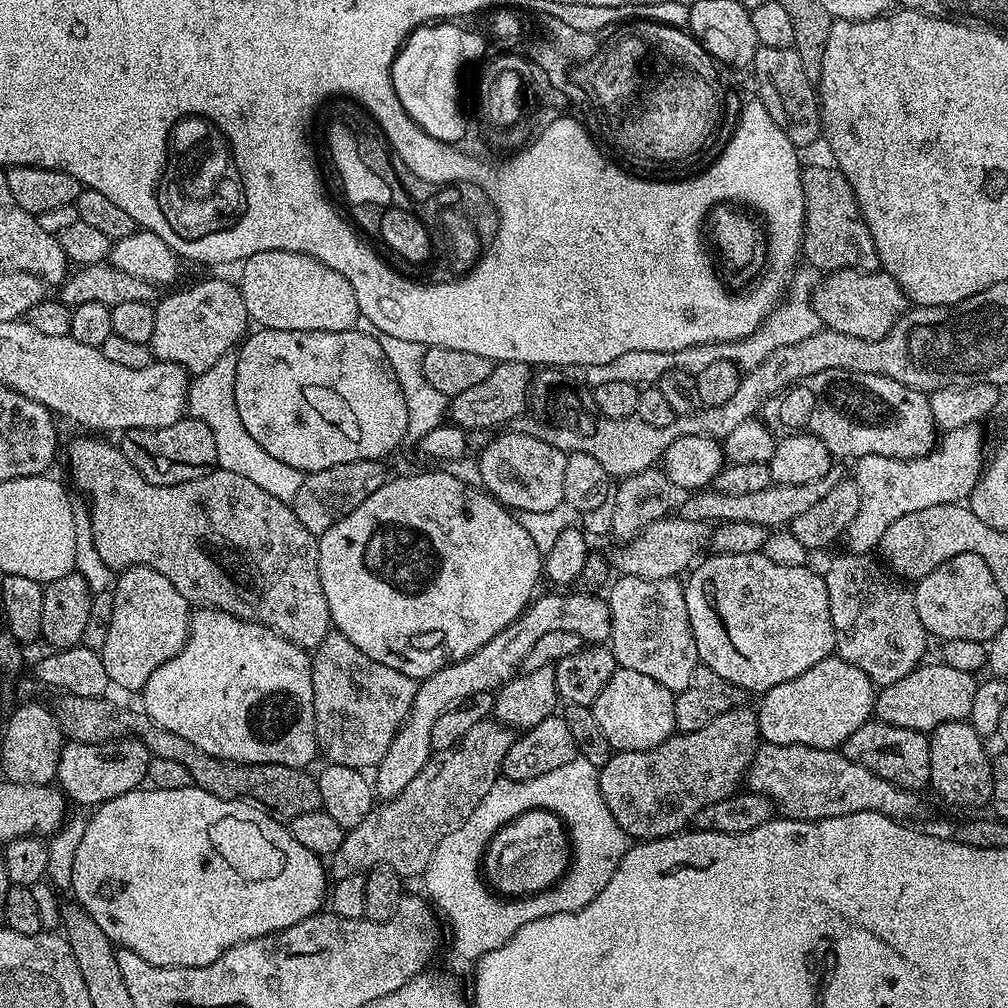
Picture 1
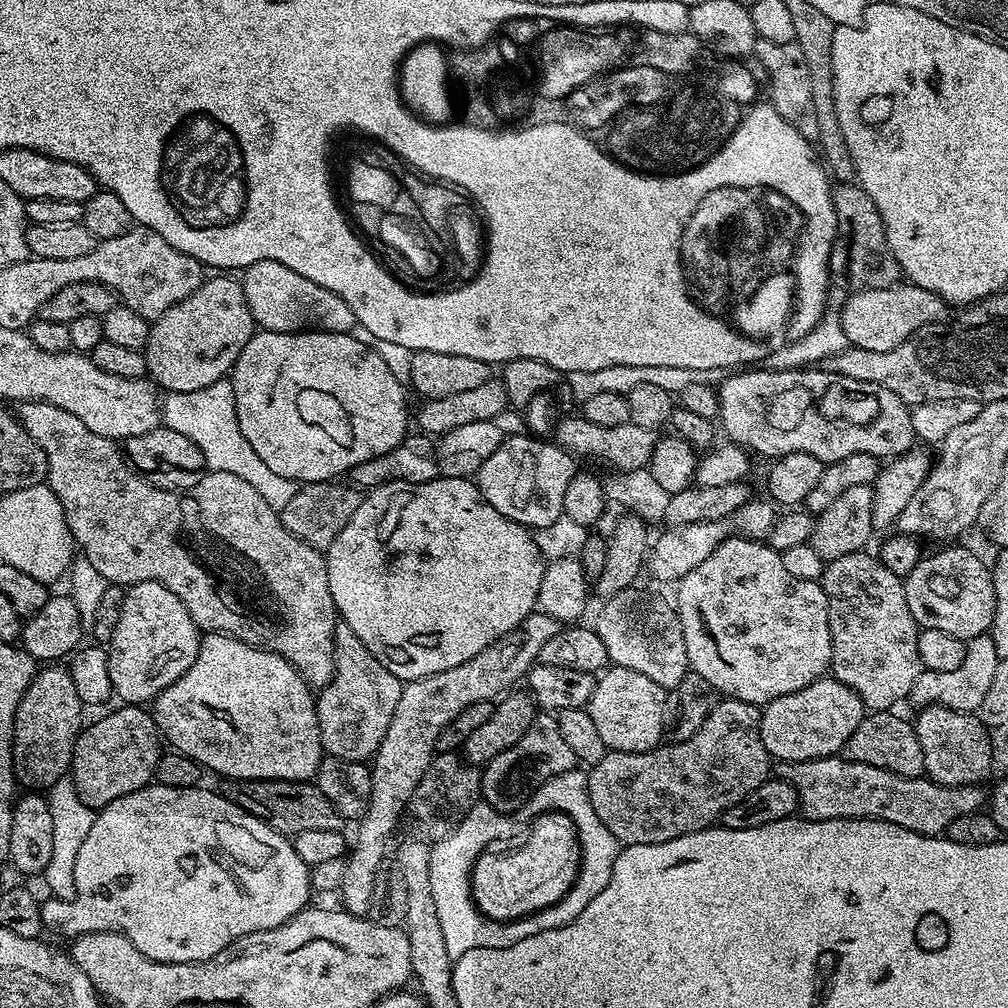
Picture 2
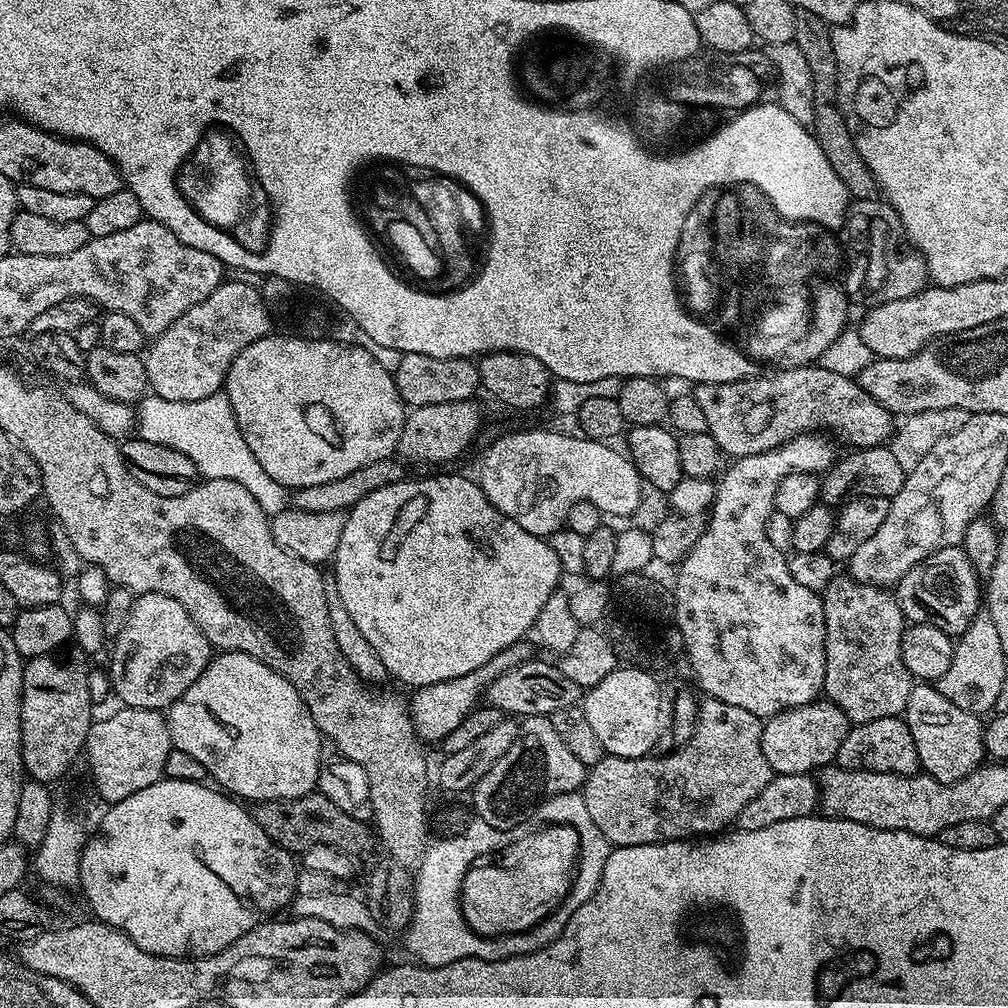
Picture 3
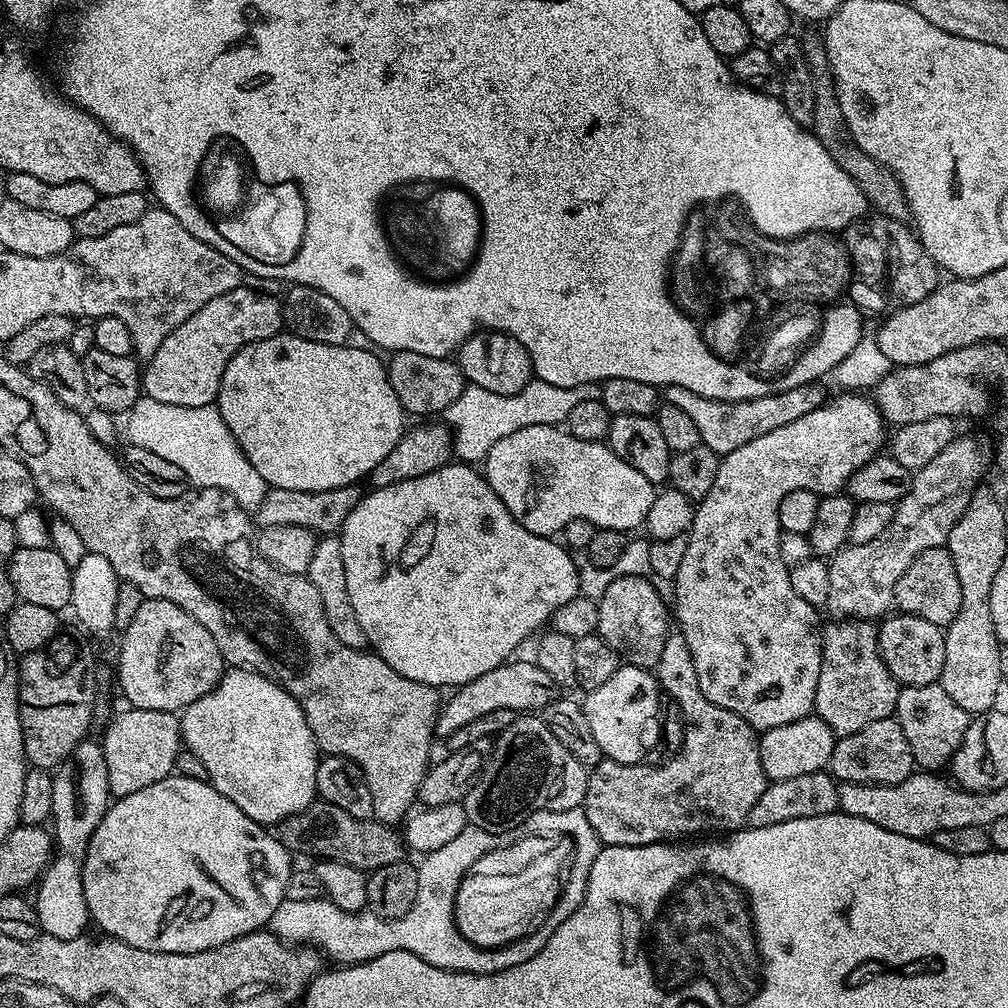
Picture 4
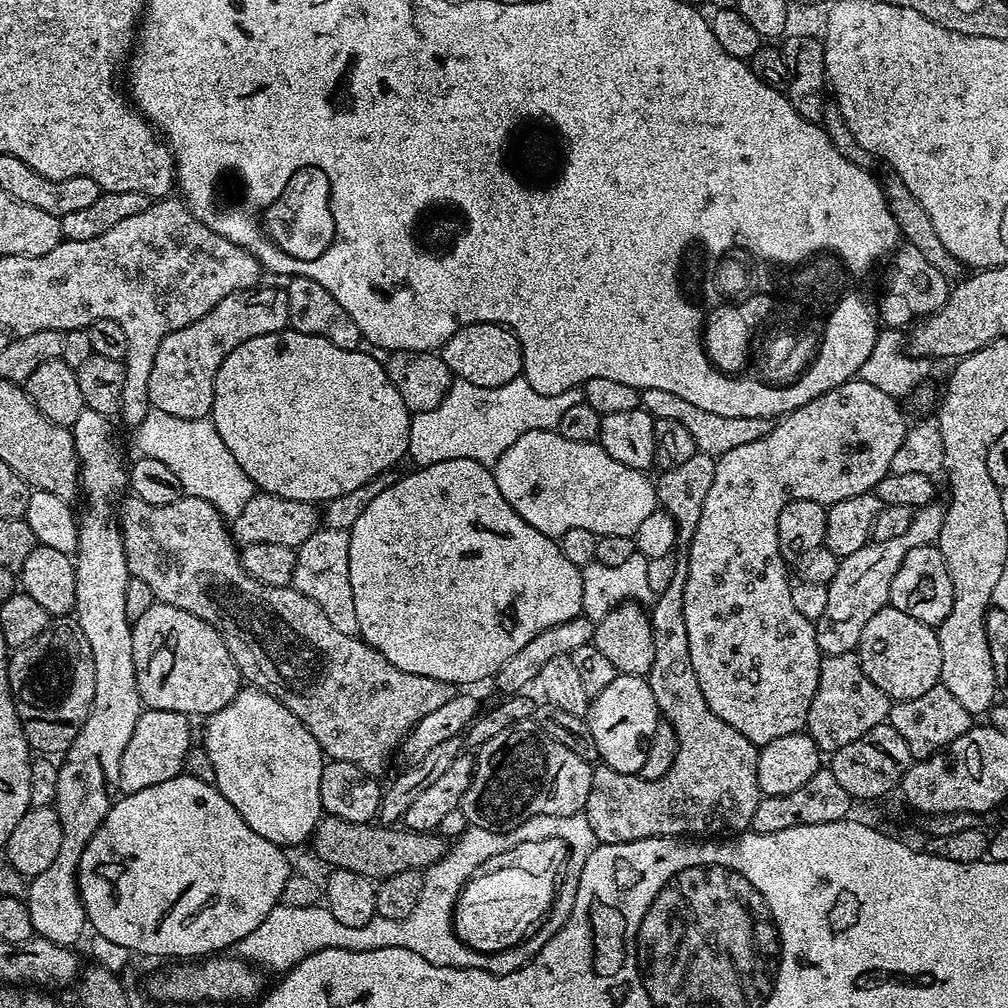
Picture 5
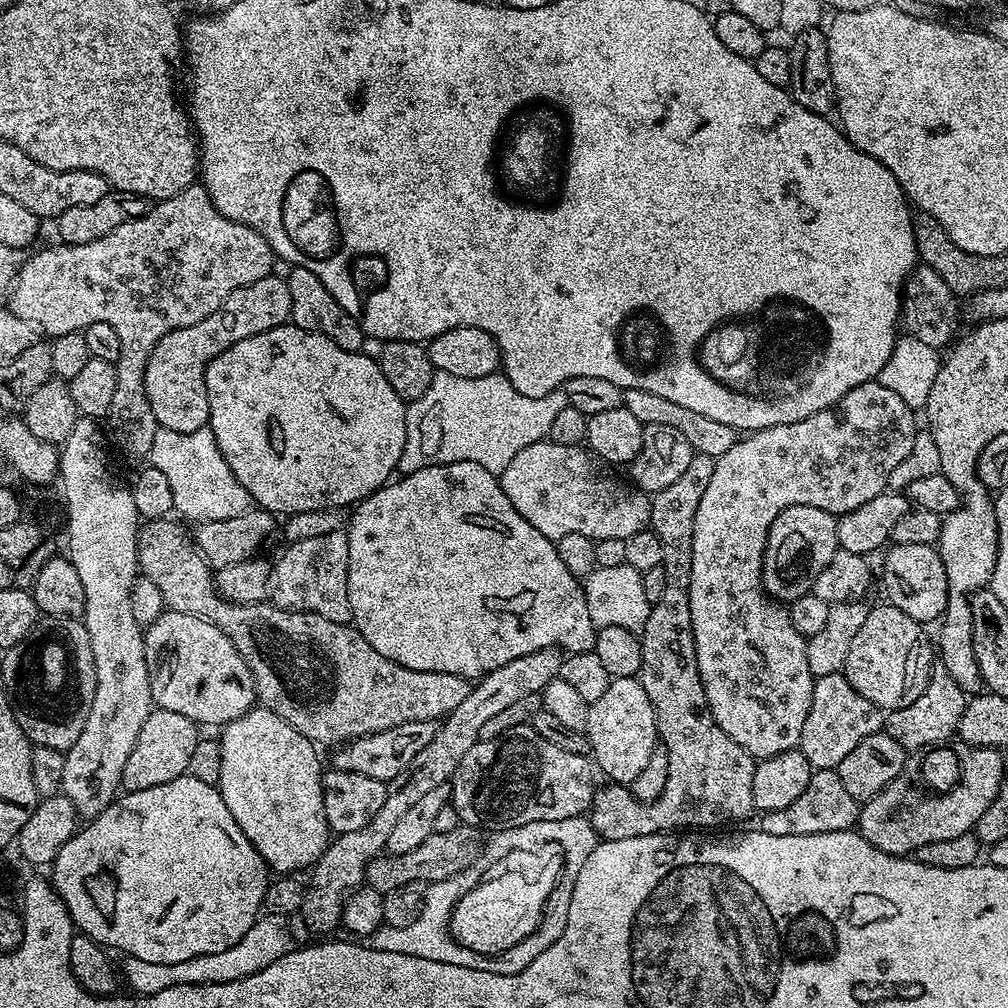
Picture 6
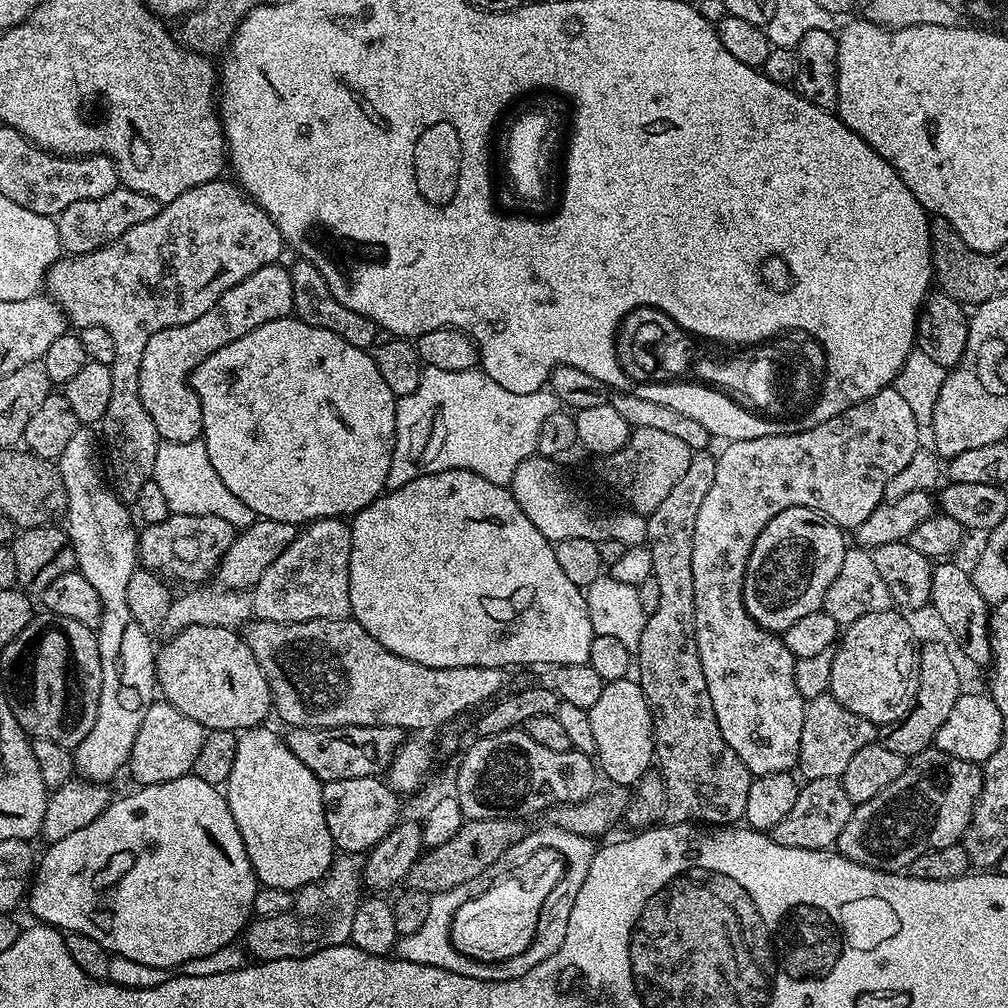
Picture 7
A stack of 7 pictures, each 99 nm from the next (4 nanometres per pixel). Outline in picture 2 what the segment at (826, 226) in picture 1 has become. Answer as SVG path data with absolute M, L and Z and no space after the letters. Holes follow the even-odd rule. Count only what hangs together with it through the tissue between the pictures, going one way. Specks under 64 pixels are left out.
M840 182L833 187L832 205L836 211L837 221L848 220L848 232L852 237L848 240L848 280L853 289L889 288L901 283L902 273L898 266L898 258L888 245L886 226L882 222L882 214L878 214L878 206L855 182Z

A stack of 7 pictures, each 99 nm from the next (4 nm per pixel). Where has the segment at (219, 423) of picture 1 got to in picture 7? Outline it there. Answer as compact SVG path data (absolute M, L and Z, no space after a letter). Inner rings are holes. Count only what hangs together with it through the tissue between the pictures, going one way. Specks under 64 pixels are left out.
M203 439L194 442L161 443L152 479L158 482L162 495L168 503L169 513L178 514L214 514L214 518L226 518L233 529L243 530L258 519L255 512L242 502L242 498L234 498L230 490L226 490L226 482L218 478L218 470L210 464L210 454L206 450Z

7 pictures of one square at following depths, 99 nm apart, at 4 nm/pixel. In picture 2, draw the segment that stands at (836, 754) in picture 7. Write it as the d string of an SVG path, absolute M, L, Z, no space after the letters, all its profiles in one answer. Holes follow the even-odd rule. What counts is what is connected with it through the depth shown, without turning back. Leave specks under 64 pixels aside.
M871 551L846 554L846 558L827 561L822 583L828 595L830 638L832 639L831 675L839 684L855 692L865 709L887 712L895 709L900 699L911 697L912 687L922 671L918 658L918 638L921 627L916 623L910 606L906 606L904 581L895 576Z

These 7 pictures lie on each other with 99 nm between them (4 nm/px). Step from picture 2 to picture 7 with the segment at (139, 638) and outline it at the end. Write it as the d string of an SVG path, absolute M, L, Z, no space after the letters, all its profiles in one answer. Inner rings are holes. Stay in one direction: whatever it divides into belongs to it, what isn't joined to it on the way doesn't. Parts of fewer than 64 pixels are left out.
M190 626L175 633L156 653L156 682L158 692L167 703L173 704L186 718L194 718L206 730L247 730L259 728L273 711L272 691L258 658L250 654L250 646L239 631L218 626Z

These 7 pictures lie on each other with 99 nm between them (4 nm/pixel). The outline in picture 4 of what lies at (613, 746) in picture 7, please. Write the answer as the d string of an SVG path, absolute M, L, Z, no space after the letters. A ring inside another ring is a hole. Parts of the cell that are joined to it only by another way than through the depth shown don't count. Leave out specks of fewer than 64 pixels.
M627 662L598 690L583 697L582 707L590 731L602 746L605 757L623 764L639 764L649 759L649 752L661 743L662 693L655 675L649 669Z

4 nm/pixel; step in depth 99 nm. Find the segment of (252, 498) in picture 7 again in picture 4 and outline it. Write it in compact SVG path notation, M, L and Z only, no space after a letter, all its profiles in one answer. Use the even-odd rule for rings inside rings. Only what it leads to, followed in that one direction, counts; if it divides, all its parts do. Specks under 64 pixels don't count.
M284 330L274 338L242 346L230 358L226 374L222 374L218 407L242 454L269 488L321 492L356 484L373 472L403 438L406 413L394 386L390 386L385 361L367 347L352 347L310 342Z

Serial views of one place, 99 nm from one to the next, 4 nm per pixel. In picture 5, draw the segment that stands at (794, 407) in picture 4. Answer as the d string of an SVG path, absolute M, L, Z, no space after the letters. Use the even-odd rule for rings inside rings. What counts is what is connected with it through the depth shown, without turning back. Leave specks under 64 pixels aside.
M672 388L643 389L640 394L640 407L645 408L655 421L669 420L680 423L689 432L690 438L694 438L696 451L717 458L736 449L737 446L746 446L746 442L758 442L758 438L770 434L773 425L769 418L725 418L722 414L710 414L710 410L702 410L692 405L686 398L680 396L679 391Z

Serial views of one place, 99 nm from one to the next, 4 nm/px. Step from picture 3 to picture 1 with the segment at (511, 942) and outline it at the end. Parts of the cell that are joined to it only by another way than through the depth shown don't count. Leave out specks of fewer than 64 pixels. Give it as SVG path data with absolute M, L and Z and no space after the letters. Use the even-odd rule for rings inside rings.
M577 755L575 760L566 762L566 766L558 766L558 770L550 770L550 774L538 774L538 778L497 780L490 794L478 802L474 814L470 814L458 830L446 834L446 838L438 842L428 860L422 883L428 887L427 899L452 927L452 944L457 954L464 960L475 962L510 942L522 926L538 922L538 918L565 916L594 902L610 878L614 878L614 870L618 870L629 847L630 838L626 830L614 822L614 814L610 814L610 808L602 798L599 768ZM535 808L550 810L563 820L570 837L568 870L555 888L533 896L505 898L493 892L482 875L484 849L503 824Z

